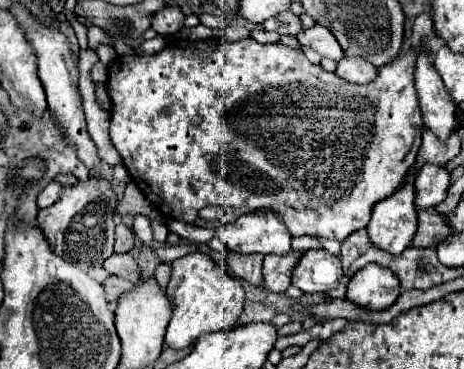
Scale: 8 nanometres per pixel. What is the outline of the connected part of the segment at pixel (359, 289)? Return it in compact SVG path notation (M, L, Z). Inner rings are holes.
M364 267L358 271L346 291L346 299L358 307L366 307L372 311L388 309L400 295L400 283L396 283L396 275L392 271L382 271L382 267Z

